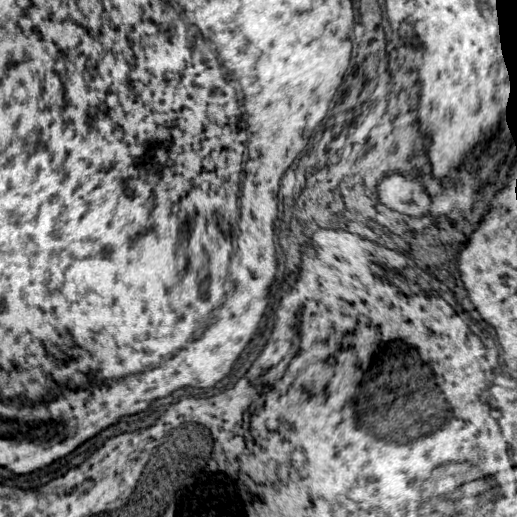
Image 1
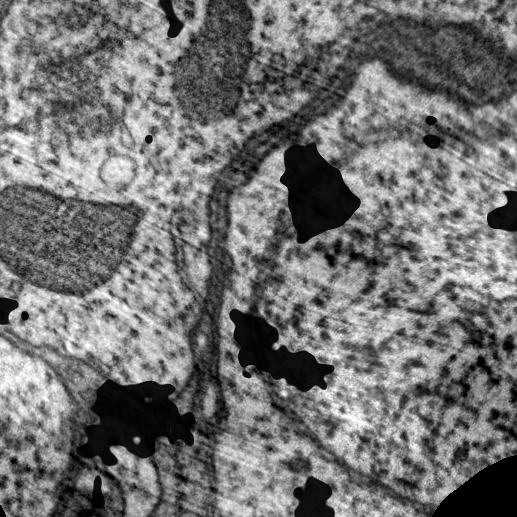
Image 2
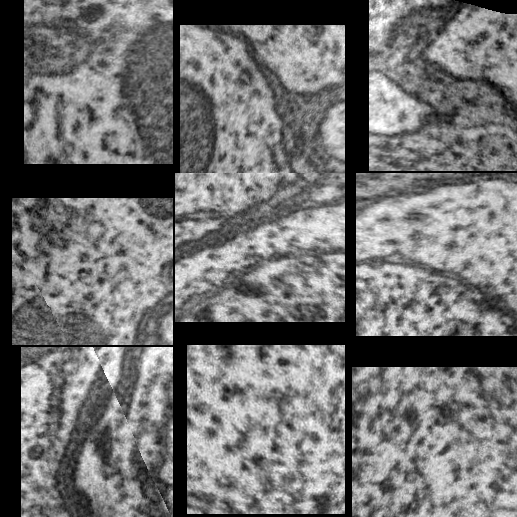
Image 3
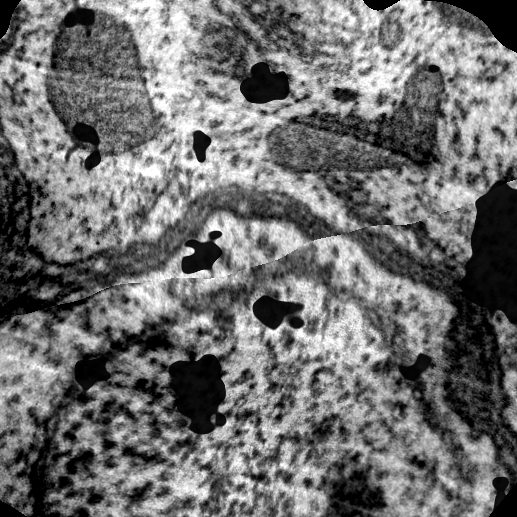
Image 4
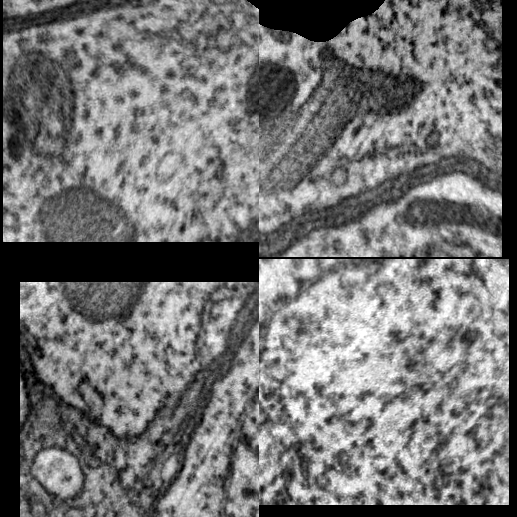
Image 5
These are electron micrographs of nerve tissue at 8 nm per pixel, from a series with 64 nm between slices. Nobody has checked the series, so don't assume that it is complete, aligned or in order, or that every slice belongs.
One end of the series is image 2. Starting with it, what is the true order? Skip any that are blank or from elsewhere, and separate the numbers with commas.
2, 4, 3, 5, 1

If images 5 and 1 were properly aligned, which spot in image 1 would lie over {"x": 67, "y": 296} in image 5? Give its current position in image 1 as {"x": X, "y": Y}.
{"x": 437, "y": 361}

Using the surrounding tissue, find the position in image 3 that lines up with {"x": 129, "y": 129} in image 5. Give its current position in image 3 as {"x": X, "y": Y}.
{"x": 71, "y": 143}

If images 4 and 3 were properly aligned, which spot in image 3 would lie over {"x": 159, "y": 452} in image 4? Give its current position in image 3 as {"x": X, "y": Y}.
{"x": 408, "y": 395}

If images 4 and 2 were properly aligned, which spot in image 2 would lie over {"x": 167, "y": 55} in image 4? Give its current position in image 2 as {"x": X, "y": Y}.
{"x": 64, "y": 166}

